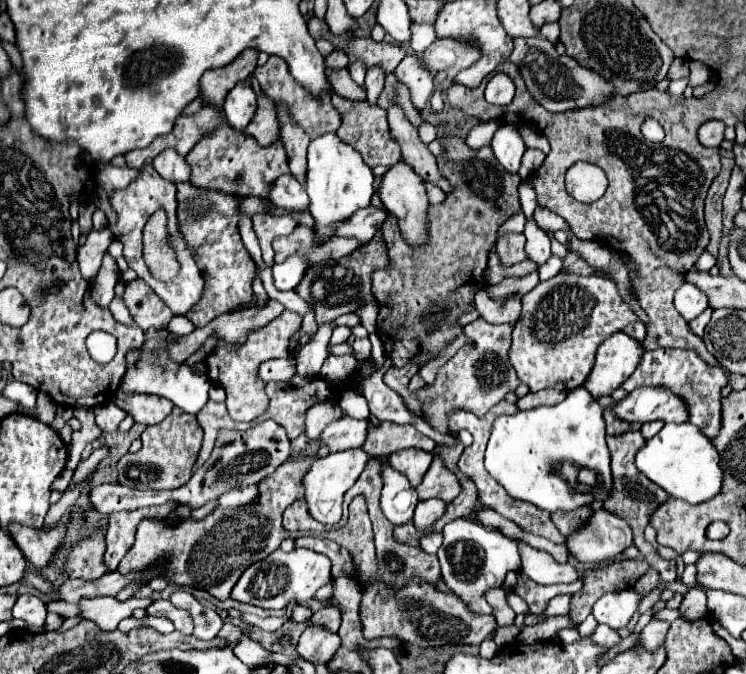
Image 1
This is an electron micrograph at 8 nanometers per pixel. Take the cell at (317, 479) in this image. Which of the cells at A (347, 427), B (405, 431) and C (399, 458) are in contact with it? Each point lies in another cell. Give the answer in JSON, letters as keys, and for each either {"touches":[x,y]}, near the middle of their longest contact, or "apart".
{"A":{"touches":[346,449]},"B":{"touches":[366,452]},"C":"apart"}

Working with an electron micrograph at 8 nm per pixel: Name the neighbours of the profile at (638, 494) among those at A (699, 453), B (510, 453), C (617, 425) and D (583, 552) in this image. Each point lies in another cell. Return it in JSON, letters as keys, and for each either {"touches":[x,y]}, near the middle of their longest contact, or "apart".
{"A":{"touches":[646,475]},"B":{"touches":[610,467]},"C":{"touches":[622,433]},"D":{"touches":[623,521]}}

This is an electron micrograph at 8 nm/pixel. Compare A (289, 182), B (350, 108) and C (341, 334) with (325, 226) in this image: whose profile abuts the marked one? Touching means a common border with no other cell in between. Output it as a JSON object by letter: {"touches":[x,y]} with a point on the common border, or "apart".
{"A":{"touches":[308,197]},"B":{"touches":[353,148]},"C":"apart"}

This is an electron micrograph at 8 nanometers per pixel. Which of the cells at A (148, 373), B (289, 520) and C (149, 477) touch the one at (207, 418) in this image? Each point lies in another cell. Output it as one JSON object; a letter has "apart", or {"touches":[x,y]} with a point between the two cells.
{"A":{"touches":[202,407]},"B":"apart","C":{"touches":[202,439]}}

